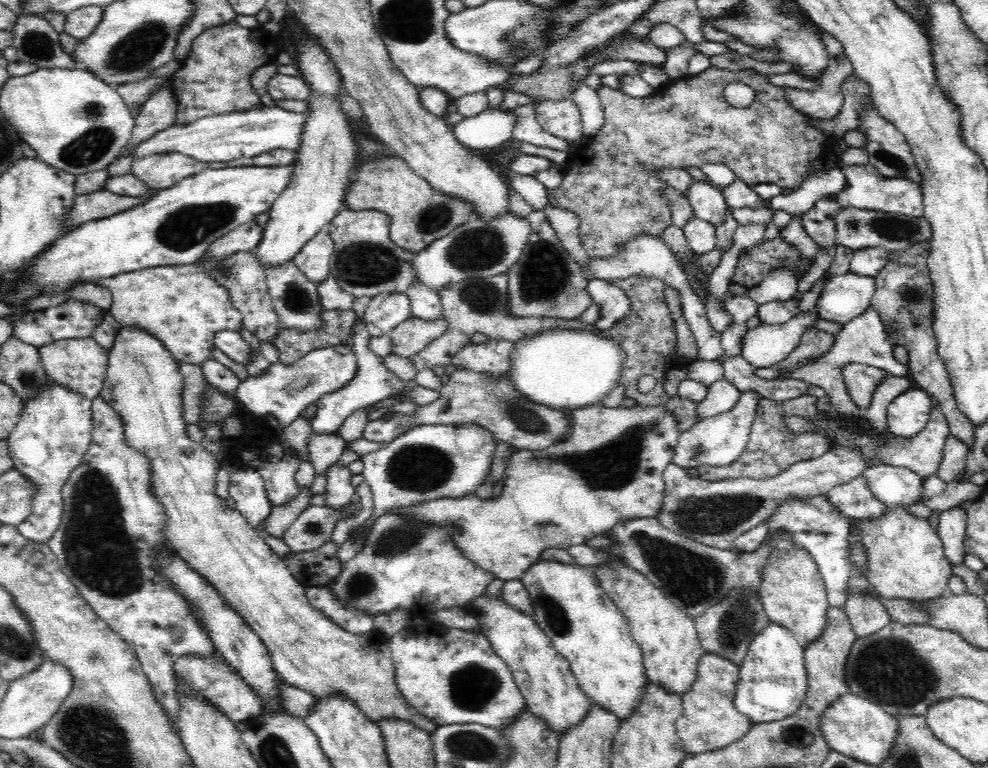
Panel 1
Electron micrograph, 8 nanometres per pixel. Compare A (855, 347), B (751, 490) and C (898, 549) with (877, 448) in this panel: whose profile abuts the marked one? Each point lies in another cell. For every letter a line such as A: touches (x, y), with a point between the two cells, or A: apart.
A: touches (848, 415)
B: touches (852, 448)
C: apart

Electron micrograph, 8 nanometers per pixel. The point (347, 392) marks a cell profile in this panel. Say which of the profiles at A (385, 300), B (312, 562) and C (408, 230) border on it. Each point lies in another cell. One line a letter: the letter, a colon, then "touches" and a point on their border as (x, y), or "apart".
A: touches (366, 328)
B: apart
C: apart

